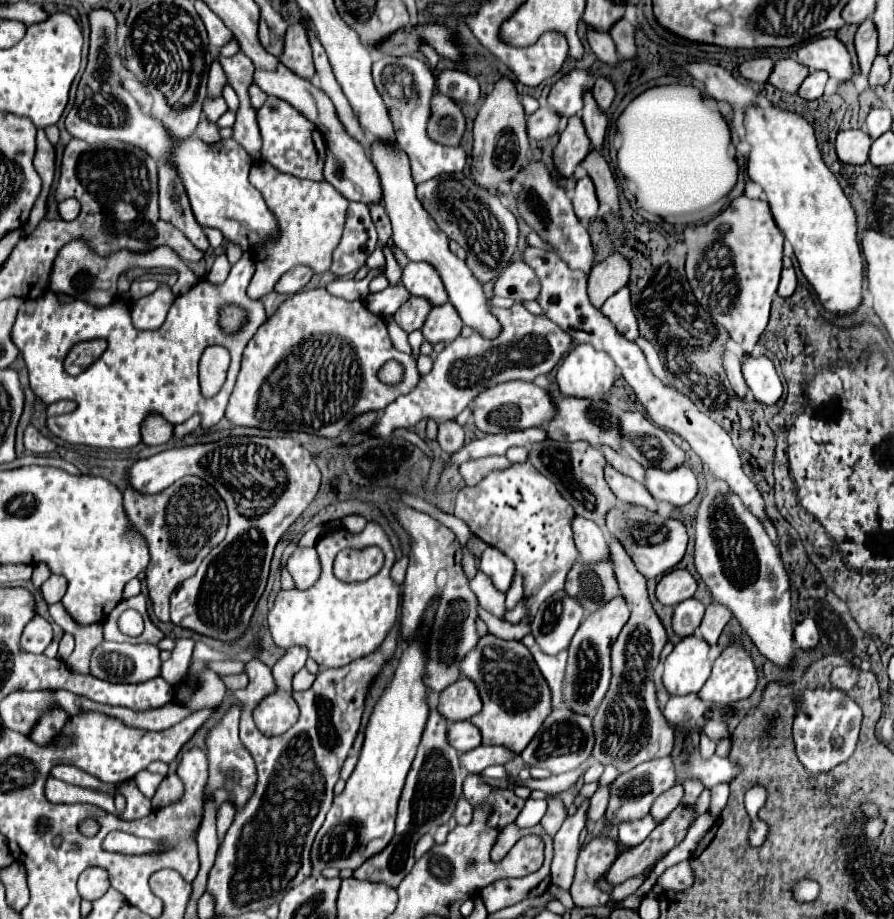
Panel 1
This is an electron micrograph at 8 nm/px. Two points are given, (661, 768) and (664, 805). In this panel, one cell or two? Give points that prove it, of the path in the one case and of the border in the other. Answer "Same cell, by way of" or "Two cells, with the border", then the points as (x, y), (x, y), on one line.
Two cells, with the border (650, 813), (654, 801), (662, 793), (679, 784)

